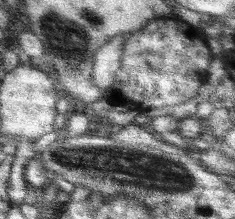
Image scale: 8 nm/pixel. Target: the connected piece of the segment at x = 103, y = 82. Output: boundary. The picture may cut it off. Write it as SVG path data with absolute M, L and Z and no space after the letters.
M133 32L114 36L96 49L92 64L92 84L96 84L104 92L114 87L116 71L120 68L121 53L124 51L124 35L128 34Z

